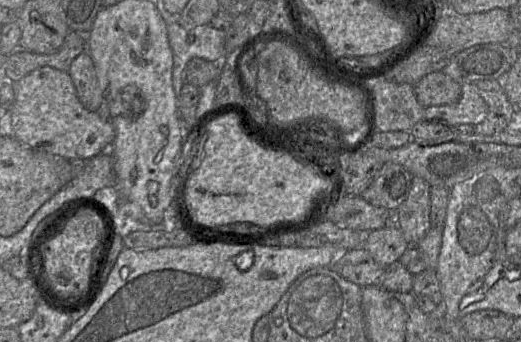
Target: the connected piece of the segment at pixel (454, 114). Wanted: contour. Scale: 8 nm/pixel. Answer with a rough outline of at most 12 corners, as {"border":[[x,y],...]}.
{"border":[[474,83],[451,105],[424,107],[429,122],[476,125],[487,105]]}

